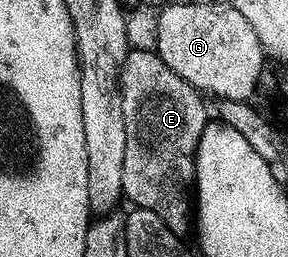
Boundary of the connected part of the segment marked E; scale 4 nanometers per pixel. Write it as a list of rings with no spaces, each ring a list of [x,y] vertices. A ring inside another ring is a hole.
[[[130,48],[127,52],[127,59],[124,60],[124,66],[122,68],[121,76],[121,94],[122,104],[124,112],[124,129],[127,132],[127,144],[124,149],[124,162],[123,162],[123,195],[128,199],[131,198],[136,205],[139,206],[139,211],[149,212],[153,217],[163,221],[168,226],[170,232],[179,236],[185,236],[186,233],[191,233],[192,230],[192,187],[195,185],[194,181],[194,158],[198,154],[198,145],[200,144],[200,136],[204,132],[208,121],[208,115],[206,115],[206,106],[202,103],[203,95],[200,91],[188,82],[188,80],[182,79],[176,74],[161,59],[161,56],[157,54],[153,49],[149,50],[136,50],[136,48]]]

